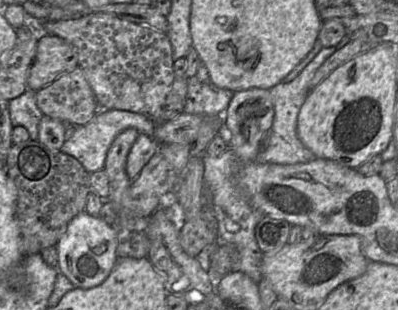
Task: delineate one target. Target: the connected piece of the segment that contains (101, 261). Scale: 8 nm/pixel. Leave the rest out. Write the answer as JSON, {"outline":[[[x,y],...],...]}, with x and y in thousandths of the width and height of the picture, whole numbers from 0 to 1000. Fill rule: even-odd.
{"outline":[[[206,681],[171,723],[143,784],[146,877],[163,887],[188,926],[224,932],[259,913],[296,845],[294,748],[249,697]]]}

